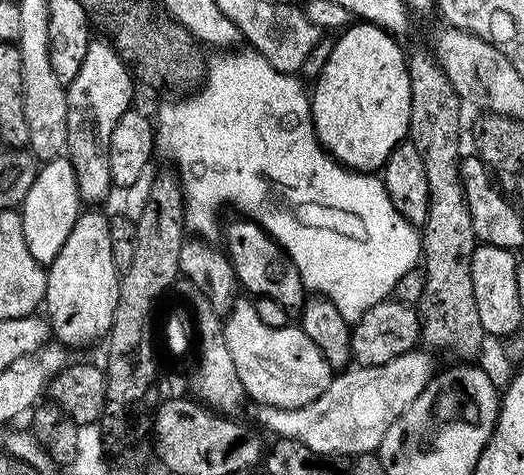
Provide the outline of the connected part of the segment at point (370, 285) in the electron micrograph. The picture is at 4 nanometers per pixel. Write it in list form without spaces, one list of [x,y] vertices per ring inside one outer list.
[[[251,49],[233,50],[231,53],[216,53],[207,60],[208,74],[204,79],[203,86],[195,93],[187,97],[180,97],[177,103],[164,103],[160,107],[160,112],[154,115],[156,128],[156,151],[164,154],[166,158],[172,159],[175,174],[178,176],[180,186],[184,193],[184,218],[187,226],[192,227],[197,236],[212,237],[216,231],[216,214],[220,211],[223,203],[233,203],[240,211],[245,211],[247,218],[251,222],[259,223],[269,235],[275,239],[276,243],[286,254],[292,258],[298,273],[302,277],[305,288],[309,292],[317,295],[324,295],[338,309],[344,312],[344,316],[350,321],[359,319],[363,311],[369,311],[374,305],[385,302],[395,292],[398,280],[406,273],[410,273],[421,262],[421,232],[402,217],[394,209],[390,197],[384,188],[383,178],[372,173],[361,173],[359,171],[349,171],[347,167],[336,162],[324,147],[320,144],[320,139],[316,136],[316,126],[312,123],[312,105],[309,92],[304,91],[302,84],[296,80],[295,74],[287,71],[275,71],[258,52]]]

